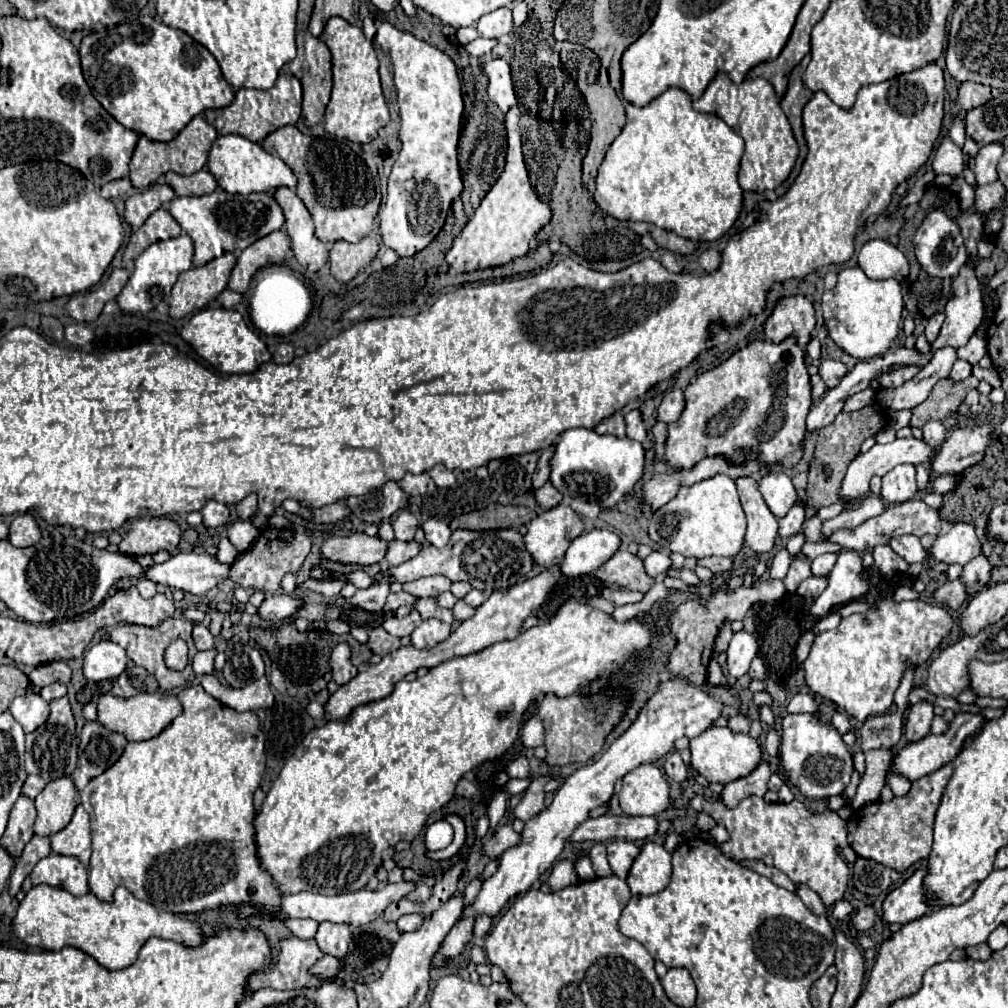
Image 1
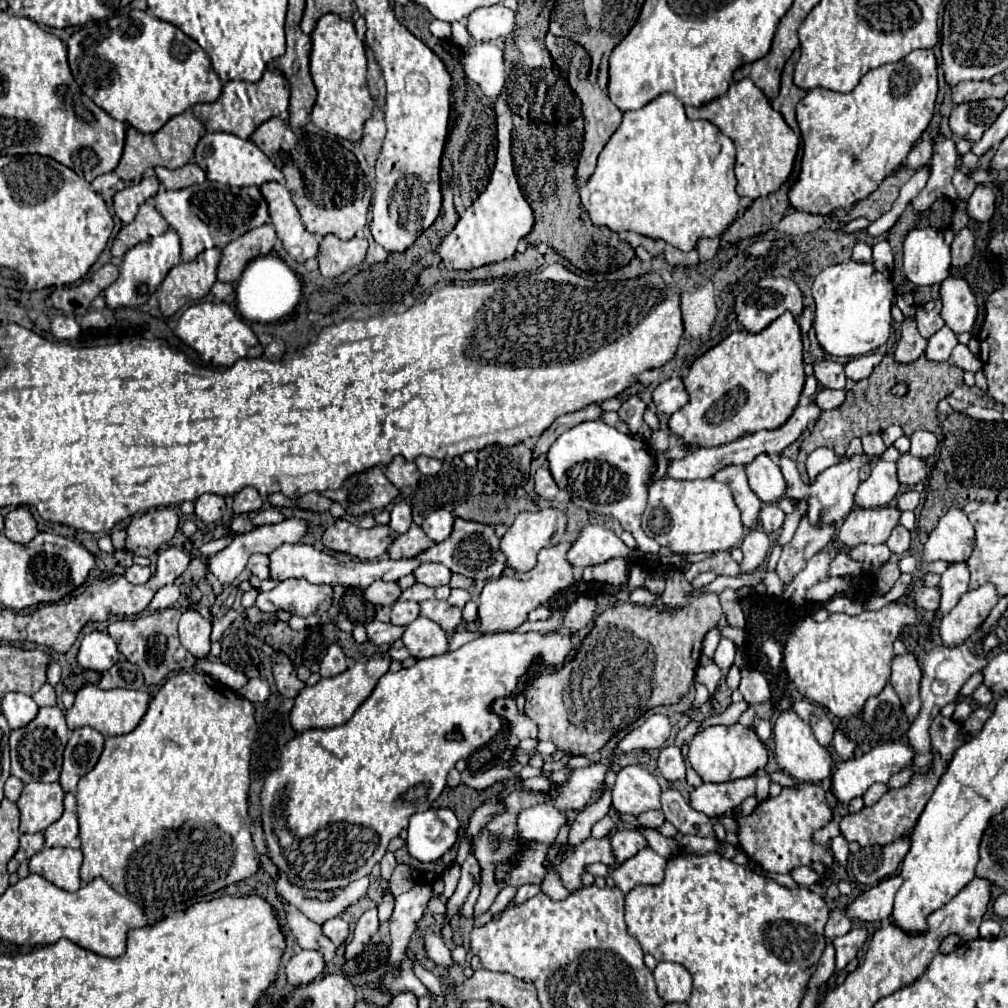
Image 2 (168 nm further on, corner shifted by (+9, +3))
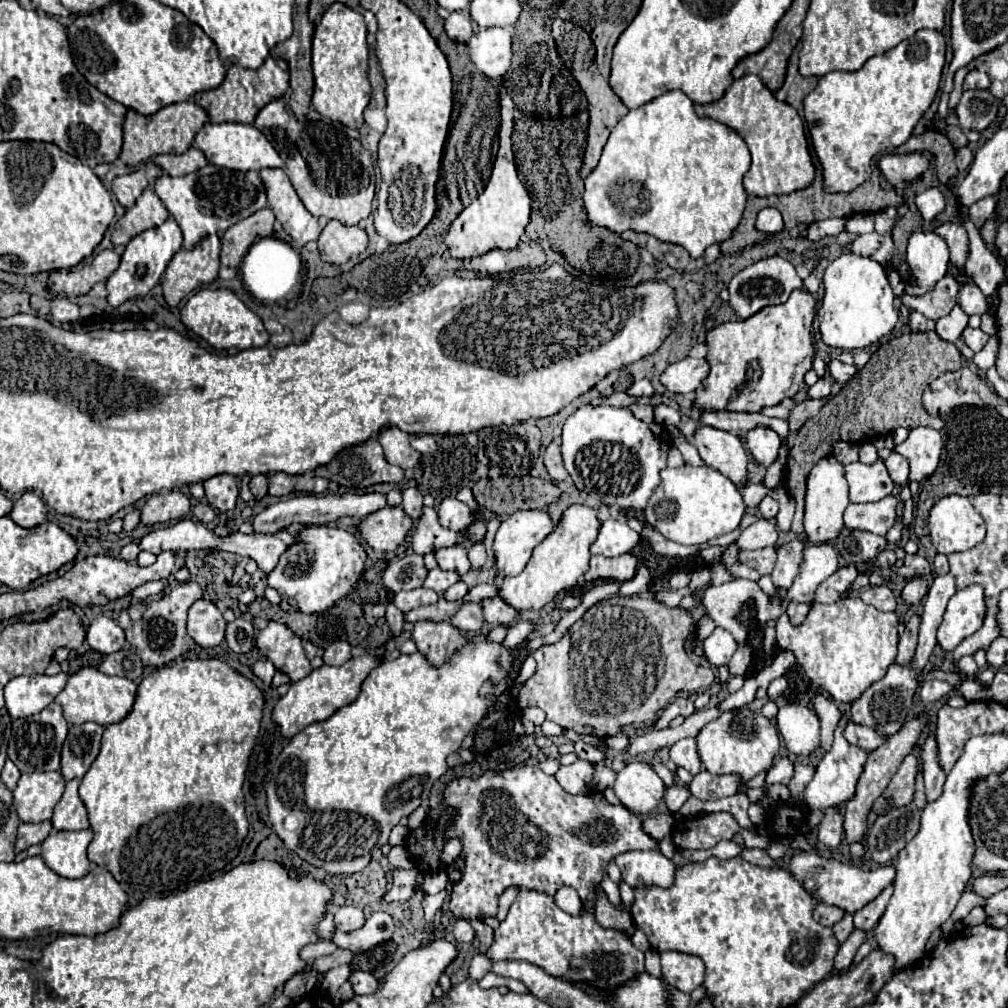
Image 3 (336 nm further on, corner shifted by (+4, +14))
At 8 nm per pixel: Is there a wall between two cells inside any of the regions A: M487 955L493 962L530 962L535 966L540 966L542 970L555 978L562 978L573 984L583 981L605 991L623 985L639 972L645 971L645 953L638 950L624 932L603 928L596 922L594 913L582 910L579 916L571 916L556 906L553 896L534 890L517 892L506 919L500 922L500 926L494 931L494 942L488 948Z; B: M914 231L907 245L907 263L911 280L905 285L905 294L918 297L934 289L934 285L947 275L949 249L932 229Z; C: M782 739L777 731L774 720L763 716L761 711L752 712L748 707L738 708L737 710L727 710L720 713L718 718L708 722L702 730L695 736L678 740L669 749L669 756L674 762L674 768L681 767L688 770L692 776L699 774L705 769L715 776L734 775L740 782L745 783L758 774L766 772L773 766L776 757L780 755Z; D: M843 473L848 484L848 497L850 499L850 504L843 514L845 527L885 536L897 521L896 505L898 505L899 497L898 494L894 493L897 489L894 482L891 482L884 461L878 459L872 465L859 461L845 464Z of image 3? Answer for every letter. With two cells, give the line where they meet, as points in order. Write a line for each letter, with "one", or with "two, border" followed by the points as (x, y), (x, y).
A: one
B: one
C: two, border (695, 737), (696, 751), (703, 768)
D: two, border (893, 493), (891, 492), (878, 501), (850, 503)

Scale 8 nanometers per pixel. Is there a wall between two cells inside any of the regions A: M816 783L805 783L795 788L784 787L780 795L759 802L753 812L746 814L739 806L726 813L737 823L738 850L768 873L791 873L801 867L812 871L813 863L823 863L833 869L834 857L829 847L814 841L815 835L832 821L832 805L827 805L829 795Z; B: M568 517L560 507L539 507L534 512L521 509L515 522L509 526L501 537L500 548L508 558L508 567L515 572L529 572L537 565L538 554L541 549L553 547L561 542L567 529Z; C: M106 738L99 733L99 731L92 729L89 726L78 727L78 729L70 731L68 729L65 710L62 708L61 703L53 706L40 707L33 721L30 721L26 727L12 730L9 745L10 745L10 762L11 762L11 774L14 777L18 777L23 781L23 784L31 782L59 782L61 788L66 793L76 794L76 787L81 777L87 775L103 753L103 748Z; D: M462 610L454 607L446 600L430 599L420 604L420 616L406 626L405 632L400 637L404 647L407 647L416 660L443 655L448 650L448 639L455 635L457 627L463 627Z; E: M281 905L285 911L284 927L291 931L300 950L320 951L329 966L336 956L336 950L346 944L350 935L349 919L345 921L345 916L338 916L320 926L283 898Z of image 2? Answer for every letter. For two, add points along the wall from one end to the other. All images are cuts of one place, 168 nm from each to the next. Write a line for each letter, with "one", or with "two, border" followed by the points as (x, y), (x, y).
A: one
B: one
C: two, border (71, 731), (62, 753), (62, 764), (58, 781)
D: two, border (420, 616), (426, 616), (434, 620), (449, 635)
E: two, border (321, 926), (321, 932), (337, 948)

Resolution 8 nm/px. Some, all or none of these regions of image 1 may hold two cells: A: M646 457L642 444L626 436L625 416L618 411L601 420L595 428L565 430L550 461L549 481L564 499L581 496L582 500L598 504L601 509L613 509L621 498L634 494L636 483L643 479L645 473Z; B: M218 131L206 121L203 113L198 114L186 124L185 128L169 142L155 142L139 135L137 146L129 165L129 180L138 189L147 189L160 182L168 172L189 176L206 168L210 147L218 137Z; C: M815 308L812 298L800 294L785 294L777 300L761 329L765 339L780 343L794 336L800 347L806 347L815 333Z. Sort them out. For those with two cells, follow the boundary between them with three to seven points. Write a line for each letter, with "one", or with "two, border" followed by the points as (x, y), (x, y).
A: two, border (595, 428), (601, 434), (612, 433), (616, 436), (625, 436)
B: one
C: one

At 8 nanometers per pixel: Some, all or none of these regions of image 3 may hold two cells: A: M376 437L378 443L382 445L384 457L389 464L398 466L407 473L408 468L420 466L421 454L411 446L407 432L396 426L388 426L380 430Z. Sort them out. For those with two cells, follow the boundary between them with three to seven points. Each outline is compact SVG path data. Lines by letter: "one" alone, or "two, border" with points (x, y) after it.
A: one

